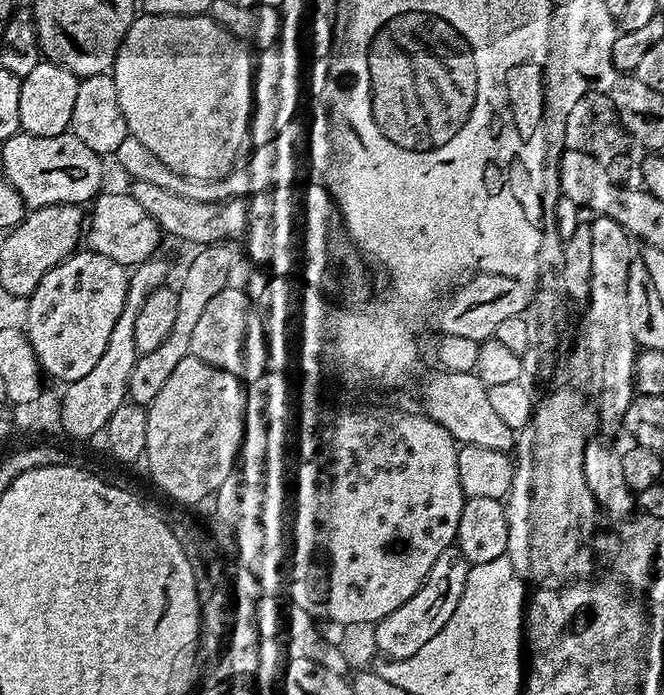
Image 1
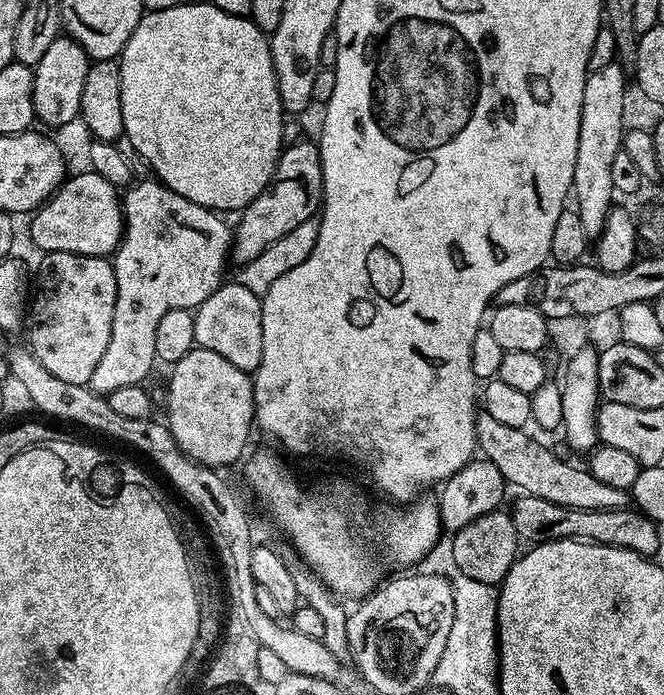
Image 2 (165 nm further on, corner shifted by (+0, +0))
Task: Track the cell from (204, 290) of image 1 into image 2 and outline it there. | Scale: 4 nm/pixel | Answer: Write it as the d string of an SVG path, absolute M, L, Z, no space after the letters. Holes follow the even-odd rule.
M293 139L285 147L284 151L280 153L280 161L276 163L276 175L272 177L271 184L266 185L262 194L258 194L258 198L254 198L254 202L250 202L239 213L238 219L240 221L234 224L234 239L230 253L231 259L233 261L237 260L238 265L251 264L252 260L258 258L272 243L278 242L280 238L297 229L302 222L306 222L307 219L321 211L324 198L324 175L322 174L322 162L320 161L320 145L315 139L304 139Z

